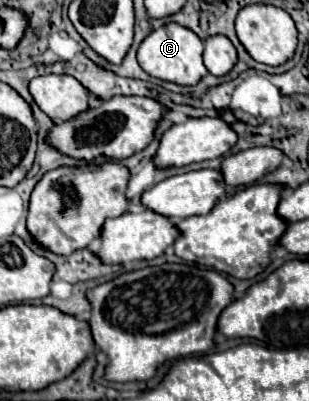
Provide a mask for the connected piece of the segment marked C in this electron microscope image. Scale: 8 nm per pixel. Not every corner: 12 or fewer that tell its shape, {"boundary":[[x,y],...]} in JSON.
{"boundary":[[169,22],[139,46],[151,76],[197,84],[207,74],[201,38]]}

